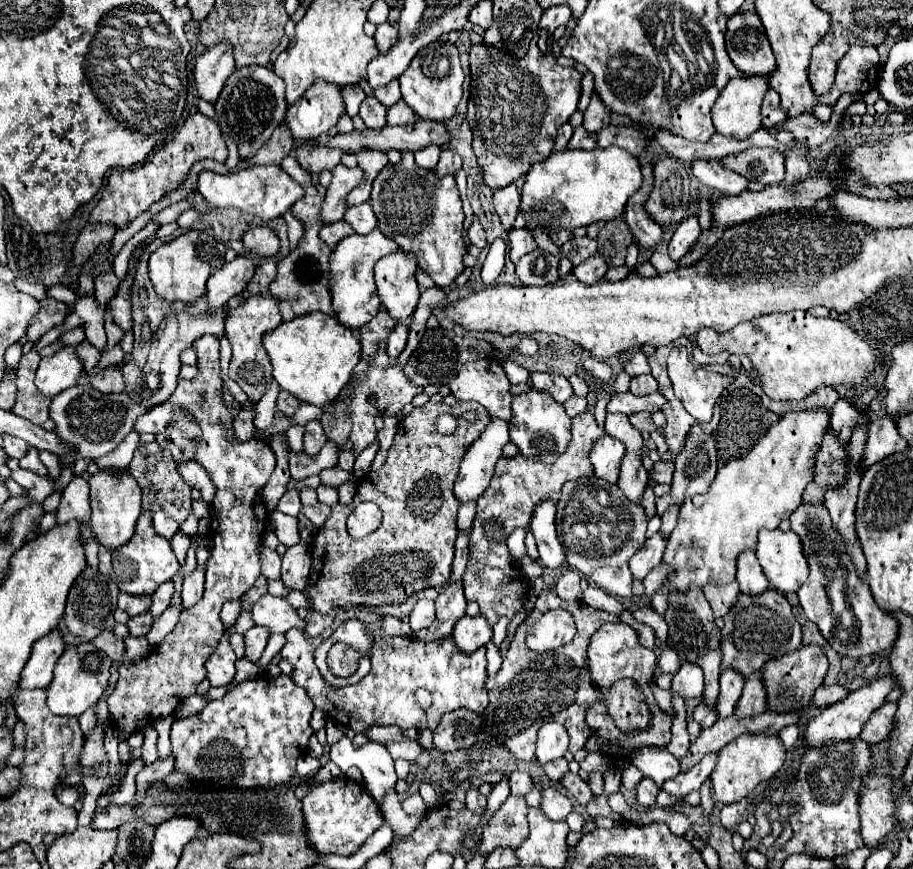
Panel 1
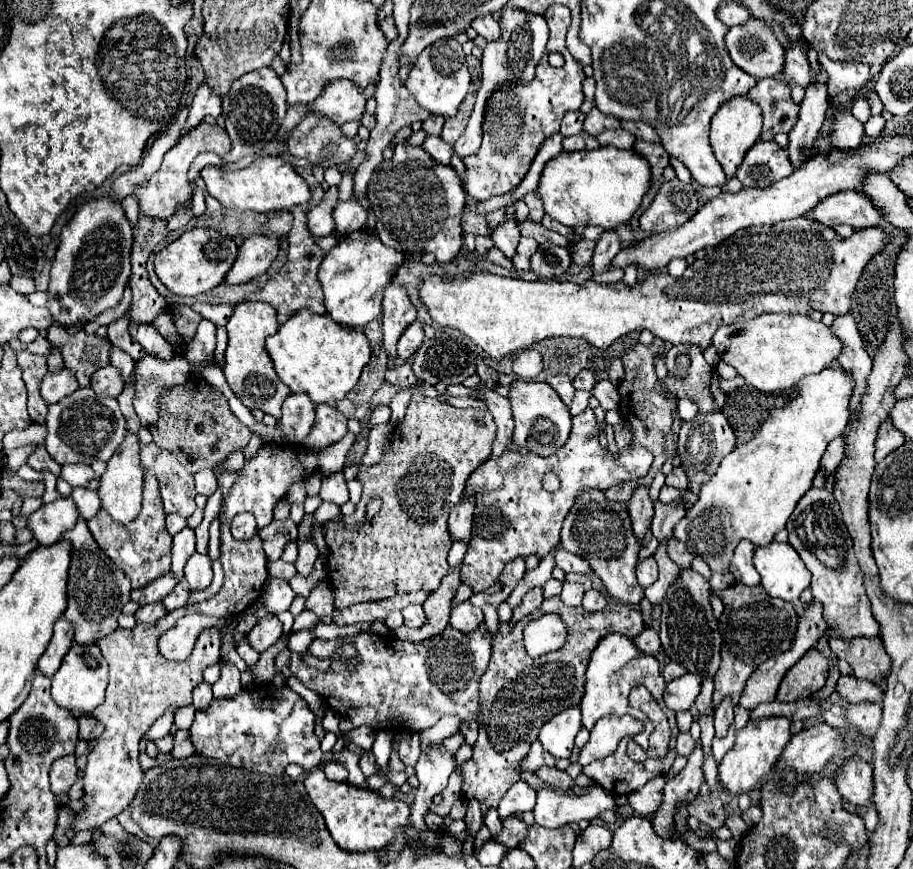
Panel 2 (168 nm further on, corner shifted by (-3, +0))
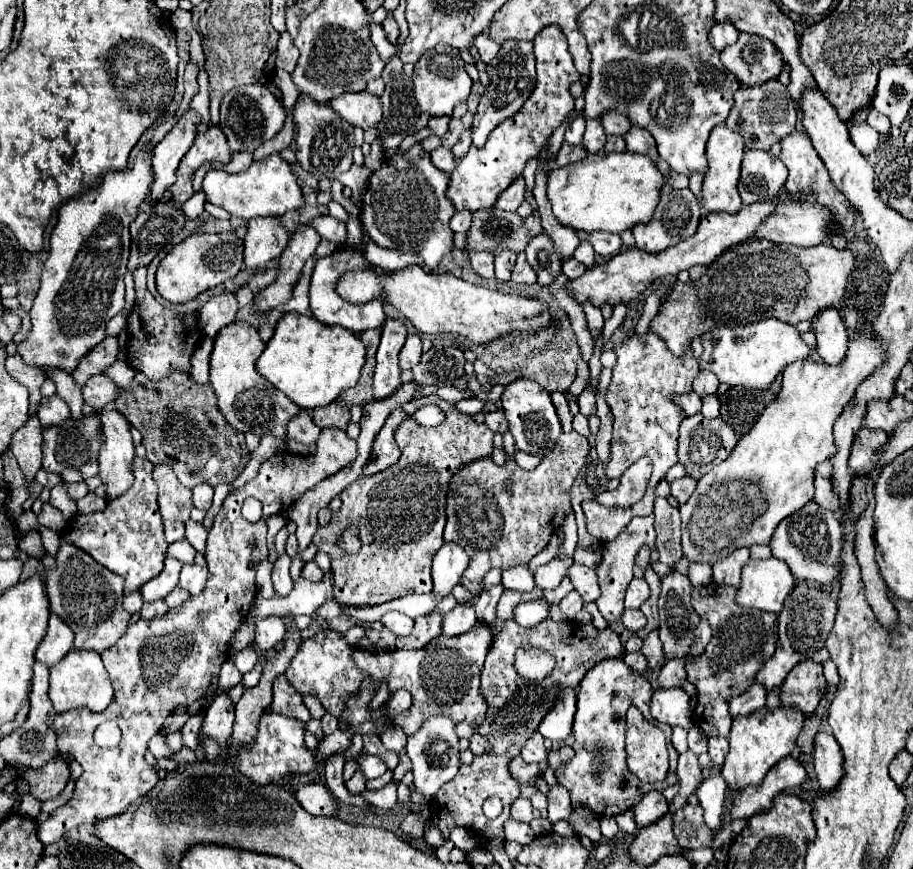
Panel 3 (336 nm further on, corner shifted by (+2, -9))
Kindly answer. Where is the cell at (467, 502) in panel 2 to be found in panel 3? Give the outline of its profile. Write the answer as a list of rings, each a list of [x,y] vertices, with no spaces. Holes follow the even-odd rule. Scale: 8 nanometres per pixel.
[[[454,542],[442,544],[432,564],[432,580],[434,580],[432,592],[442,598],[450,596],[452,588],[460,582],[466,566],[468,566],[466,552],[458,544]]]

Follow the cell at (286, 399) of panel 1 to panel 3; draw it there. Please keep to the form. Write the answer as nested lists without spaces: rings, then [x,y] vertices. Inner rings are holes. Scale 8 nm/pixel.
[[[302,410],[296,418],[290,420],[286,442],[294,440],[300,444],[314,444],[318,440],[318,434],[320,434],[320,428],[314,424],[312,416],[306,410]]]

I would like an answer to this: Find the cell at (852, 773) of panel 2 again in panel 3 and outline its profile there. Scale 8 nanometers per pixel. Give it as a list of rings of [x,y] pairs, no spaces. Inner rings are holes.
[[[820,730],[814,738],[814,770],[822,790],[832,790],[842,778],[842,750],[830,732]]]

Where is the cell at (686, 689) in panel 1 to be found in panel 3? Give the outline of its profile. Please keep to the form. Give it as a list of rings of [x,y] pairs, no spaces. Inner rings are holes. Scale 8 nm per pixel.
[[[656,688],[650,702],[650,714],[656,722],[690,730],[694,722],[688,712],[688,700],[690,698],[682,688]]]

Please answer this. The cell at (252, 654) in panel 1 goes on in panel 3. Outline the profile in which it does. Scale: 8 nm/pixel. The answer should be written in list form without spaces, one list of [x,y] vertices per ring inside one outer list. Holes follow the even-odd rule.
[[[268,616],[256,620],[256,644],[260,652],[272,650],[284,638],[284,622],[280,616]]]

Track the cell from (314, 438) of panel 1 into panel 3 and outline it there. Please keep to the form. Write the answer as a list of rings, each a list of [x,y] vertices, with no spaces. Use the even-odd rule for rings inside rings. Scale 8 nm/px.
[[[336,398],[334,402],[330,402],[330,406],[322,406],[322,408],[314,408],[310,412],[312,420],[320,426],[320,428],[326,428],[326,426],[332,426],[332,428],[340,428],[340,430],[346,430],[348,422],[350,422],[350,406],[346,406],[344,398]]]

